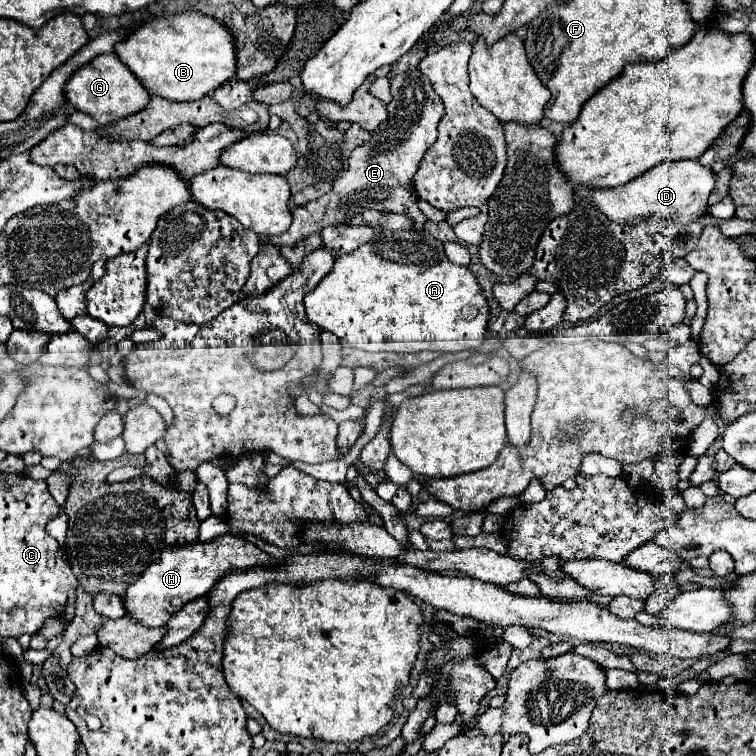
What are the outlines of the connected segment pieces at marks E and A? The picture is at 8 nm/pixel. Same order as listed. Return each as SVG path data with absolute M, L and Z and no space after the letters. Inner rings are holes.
M418 69L406 71L392 79L392 103L388 105L388 119L372 133L370 141L356 147L348 159L348 169L334 183L332 191L324 197L310 201L302 207L292 207L292 227L278 235L270 237L272 245L296 245L312 233L320 233L328 225L344 225L352 215L360 215L364 209L376 209L382 213L402 213L414 219L416 227L424 227L424 215L416 205L416 199L408 195L408 183L412 183L418 165L436 141L436 127L444 115L444 105L440 97L430 87L430 81L418 73Z
M388 231L336 259L332 271L304 297L308 321L338 337L344 347L371 352L418 353L424 350L456 353L480 349L486 337L488 303L468 267L448 261L442 241L430 233Z

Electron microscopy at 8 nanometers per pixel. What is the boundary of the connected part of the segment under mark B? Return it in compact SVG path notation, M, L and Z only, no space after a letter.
M194 11L144 21L114 47L118 59L140 79L140 83L144 83L150 95L172 101L202 99L224 81L232 79L236 73L234 51L234 39L226 27L216 19Z

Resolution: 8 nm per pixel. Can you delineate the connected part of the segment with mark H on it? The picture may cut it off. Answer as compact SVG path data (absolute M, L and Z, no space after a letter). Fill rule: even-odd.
M220 535L208 543L190 543L184 547L168 547L162 557L144 571L144 575L128 587L124 595L124 609L130 619L144 623L146 627L162 627L168 617L180 611L192 599L204 597L216 581L228 575L234 569L250 569L254 565L266 565L268 555L260 551L254 543L234 537L234 535Z

